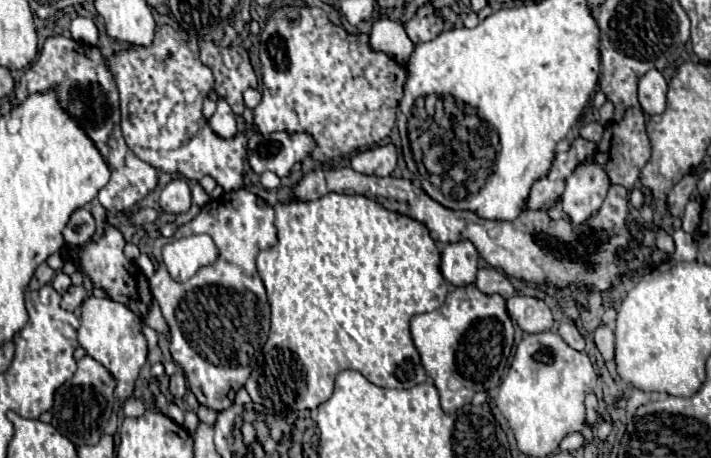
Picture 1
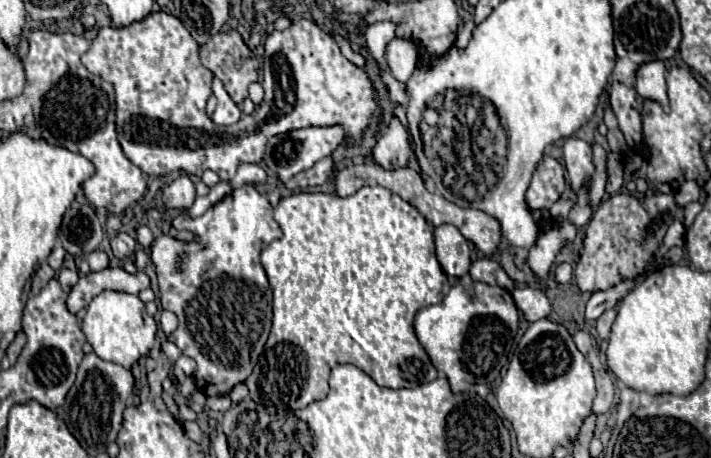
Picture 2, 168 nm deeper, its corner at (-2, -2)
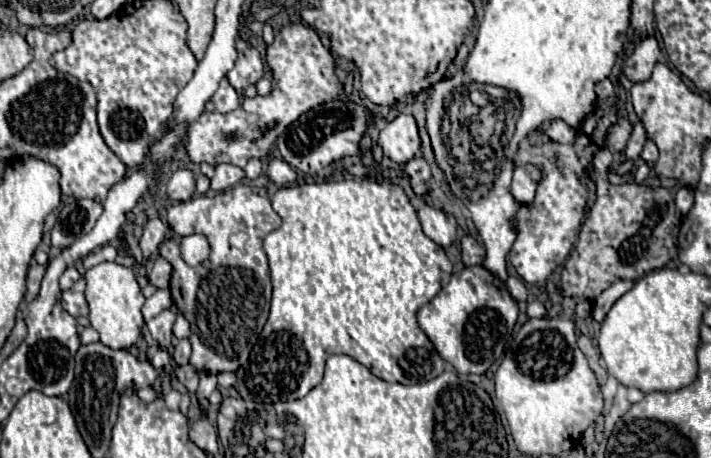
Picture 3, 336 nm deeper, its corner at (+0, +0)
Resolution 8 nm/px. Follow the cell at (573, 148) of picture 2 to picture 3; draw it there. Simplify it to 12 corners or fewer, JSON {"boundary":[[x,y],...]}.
{"boundary":[[562,120],[546,126],[546,134],[560,144],[574,144],[576,130]]}

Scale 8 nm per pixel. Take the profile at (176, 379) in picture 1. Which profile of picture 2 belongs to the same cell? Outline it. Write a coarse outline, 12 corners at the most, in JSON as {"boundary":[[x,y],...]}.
{"boundary":[[188,356],[174,362],[174,376],[178,382],[194,374],[196,362]]}

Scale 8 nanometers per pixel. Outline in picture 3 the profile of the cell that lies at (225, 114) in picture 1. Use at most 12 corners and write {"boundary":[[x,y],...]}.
{"boundary":[[224,78],[212,96],[216,112],[238,108],[238,94]]}

